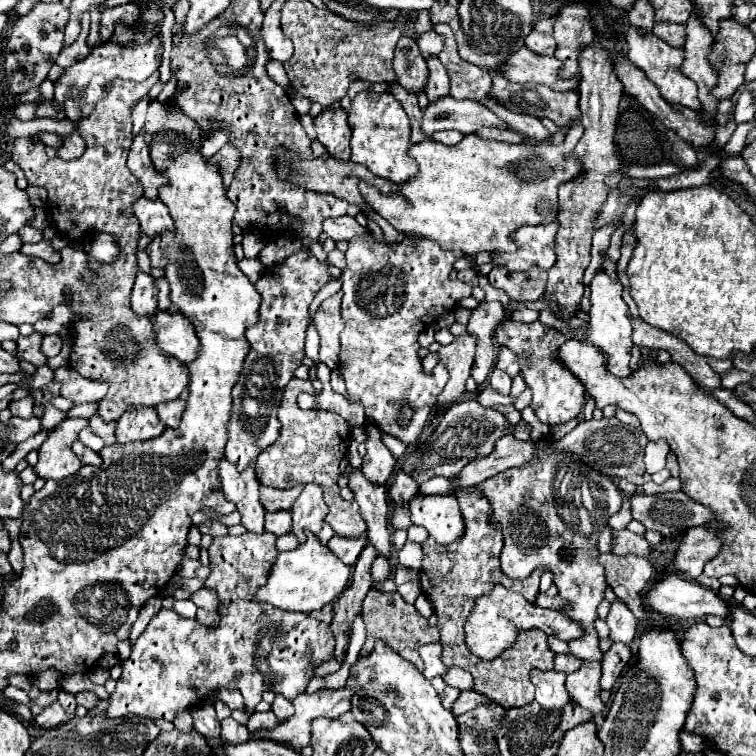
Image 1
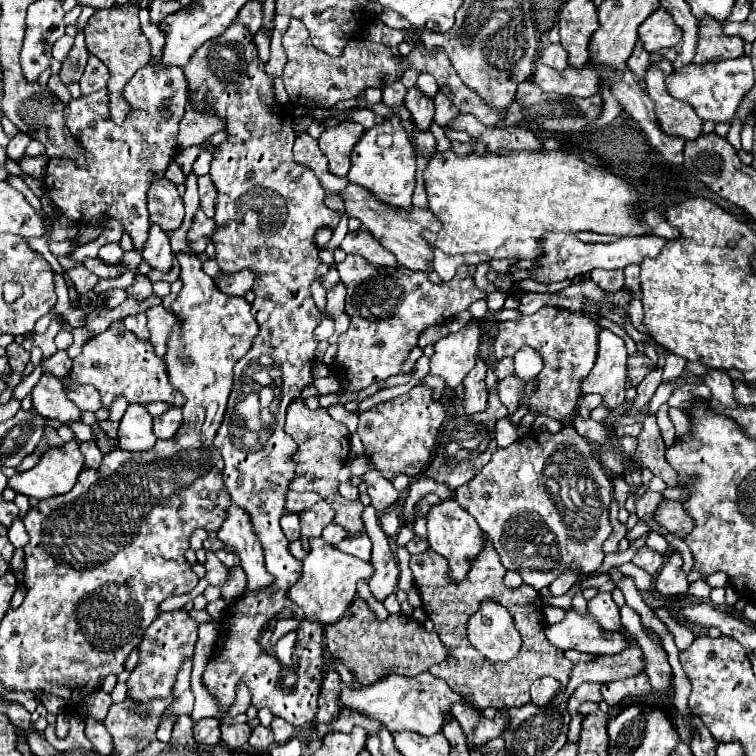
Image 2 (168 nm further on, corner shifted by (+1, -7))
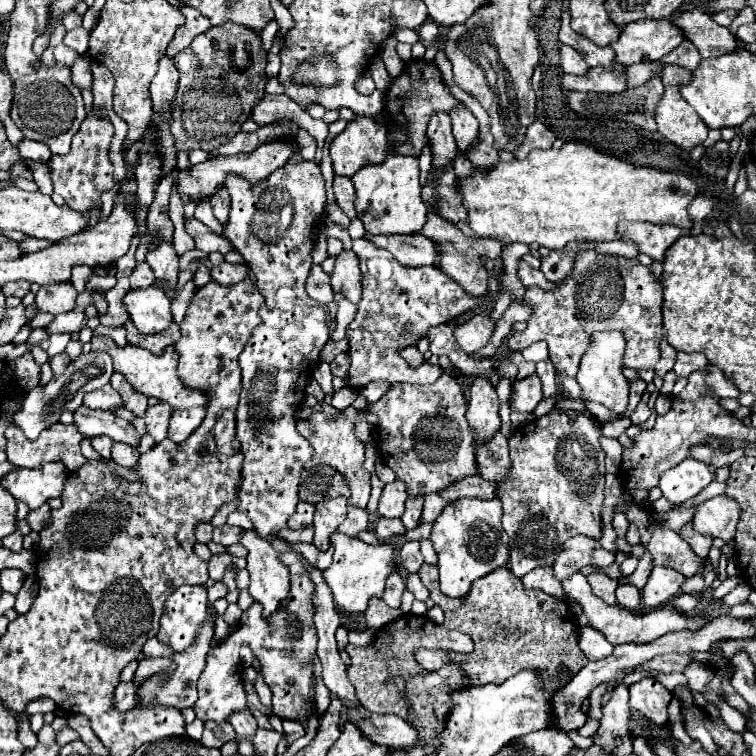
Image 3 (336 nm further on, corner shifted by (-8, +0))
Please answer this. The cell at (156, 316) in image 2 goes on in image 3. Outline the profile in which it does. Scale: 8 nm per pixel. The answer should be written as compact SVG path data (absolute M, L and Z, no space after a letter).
M156 286L150 288L130 288L122 298L126 312L134 326L146 334L158 334L166 330L172 322L170 298Z

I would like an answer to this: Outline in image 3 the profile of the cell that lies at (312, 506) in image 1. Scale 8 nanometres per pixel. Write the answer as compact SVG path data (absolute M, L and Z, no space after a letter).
M338 496L332 500L324 500L316 504L316 514L314 514L314 546L318 550L328 550L330 546L330 534L338 530L338 526L346 518L346 498Z

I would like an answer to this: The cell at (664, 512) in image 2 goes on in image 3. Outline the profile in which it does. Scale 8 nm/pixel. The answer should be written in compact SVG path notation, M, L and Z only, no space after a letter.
M716 496L698 506L692 522L696 532L722 538L724 542L734 538L736 524L740 520L740 506L728 496Z

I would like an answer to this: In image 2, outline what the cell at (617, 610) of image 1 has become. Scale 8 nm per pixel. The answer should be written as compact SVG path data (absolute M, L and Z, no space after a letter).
M597 593L597 597L593 597L587 605L589 605L589 613L597 619L603 631L607 633L623 631L623 625L619 619L619 605L613 601L611 593Z

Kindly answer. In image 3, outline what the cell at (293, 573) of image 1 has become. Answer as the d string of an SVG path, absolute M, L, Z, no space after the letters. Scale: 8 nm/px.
M334 532L332 534L334 544L334 560L328 570L324 570L324 580L328 582L336 606L348 614L352 612L364 612L368 608L368 602L372 596L382 598L386 578L396 570L396 556L394 546L388 542L382 544L366 544L358 538Z

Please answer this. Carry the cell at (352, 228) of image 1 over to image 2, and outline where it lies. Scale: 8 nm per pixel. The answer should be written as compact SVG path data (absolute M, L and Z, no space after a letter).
M359 229L359 231L349 231L341 243L341 249L345 253L353 253L353 255L361 255L365 257L369 263L375 263L377 267L399 267L395 257L383 249L373 235L367 229Z

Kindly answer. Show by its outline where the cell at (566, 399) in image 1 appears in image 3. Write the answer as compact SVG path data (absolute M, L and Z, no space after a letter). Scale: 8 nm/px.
M582 250L576 254L572 274L554 290L526 288L524 304L530 304L532 318L524 332L508 338L510 350L524 350L532 342L546 340L554 368L562 374L576 374L580 358L590 344L592 332L617 330L623 333L626 348L623 364L638 370L640 366L656 366L660 360L658 344L662 340L662 282L648 266L622 256L598 254Z

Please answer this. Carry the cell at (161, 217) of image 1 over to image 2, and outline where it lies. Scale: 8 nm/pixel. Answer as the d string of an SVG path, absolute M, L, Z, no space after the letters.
M151 225L149 241L145 243L145 249L143 249L143 259L153 269L159 269L163 273L167 273L171 269L173 251L171 251L171 245L169 245L167 233L163 229L159 229L159 225Z

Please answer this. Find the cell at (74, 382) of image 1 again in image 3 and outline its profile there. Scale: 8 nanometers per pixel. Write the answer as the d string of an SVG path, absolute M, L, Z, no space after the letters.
M110 384L86 394L84 396L84 404L88 408L92 408L92 410L112 410L112 412L118 410L120 406L124 406L120 394Z

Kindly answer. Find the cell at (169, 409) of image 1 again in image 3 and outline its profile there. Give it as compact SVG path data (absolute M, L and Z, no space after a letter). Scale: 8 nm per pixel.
M188 408L188 410L174 410L174 416L170 420L168 438L176 444L184 442L204 420L206 408Z

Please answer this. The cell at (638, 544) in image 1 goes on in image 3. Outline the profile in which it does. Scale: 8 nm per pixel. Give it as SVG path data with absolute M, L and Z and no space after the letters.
M656 528L646 548L654 558L654 566L674 568L686 578L692 578L706 566L706 558L698 558L674 530Z

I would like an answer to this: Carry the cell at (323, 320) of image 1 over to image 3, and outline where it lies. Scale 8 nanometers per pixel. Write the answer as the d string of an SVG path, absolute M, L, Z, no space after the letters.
M342 250L336 256L334 270L330 274L332 290L344 294L350 302L358 302L360 300L360 294L362 294L360 278L362 278L362 272L358 268L356 254L352 250Z

